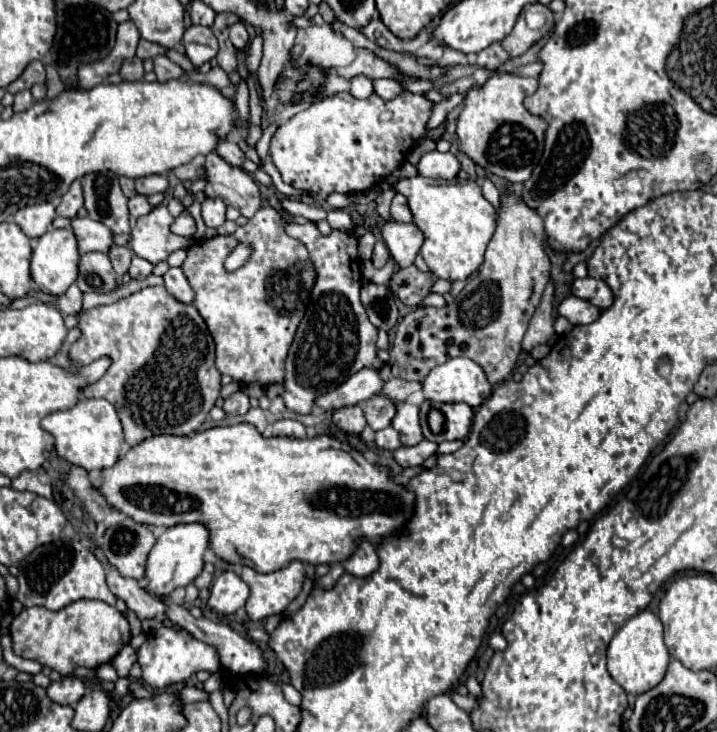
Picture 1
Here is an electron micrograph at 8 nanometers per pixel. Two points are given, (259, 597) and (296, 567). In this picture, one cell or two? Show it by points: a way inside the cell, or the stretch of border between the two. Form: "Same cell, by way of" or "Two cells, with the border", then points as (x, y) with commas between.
Same cell, by way of (275, 591), (289, 584)

